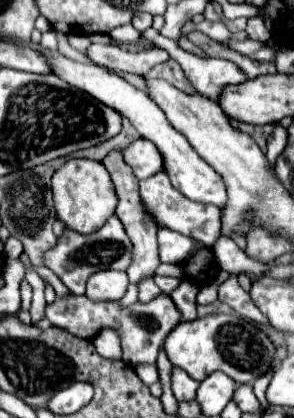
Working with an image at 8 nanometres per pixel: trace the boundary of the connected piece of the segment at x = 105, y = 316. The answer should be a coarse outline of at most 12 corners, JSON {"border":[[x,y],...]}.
{"border":[[168,294],[150,302],[56,296],[46,318],[92,340],[118,332],[124,362],[156,364],[182,314]]}

